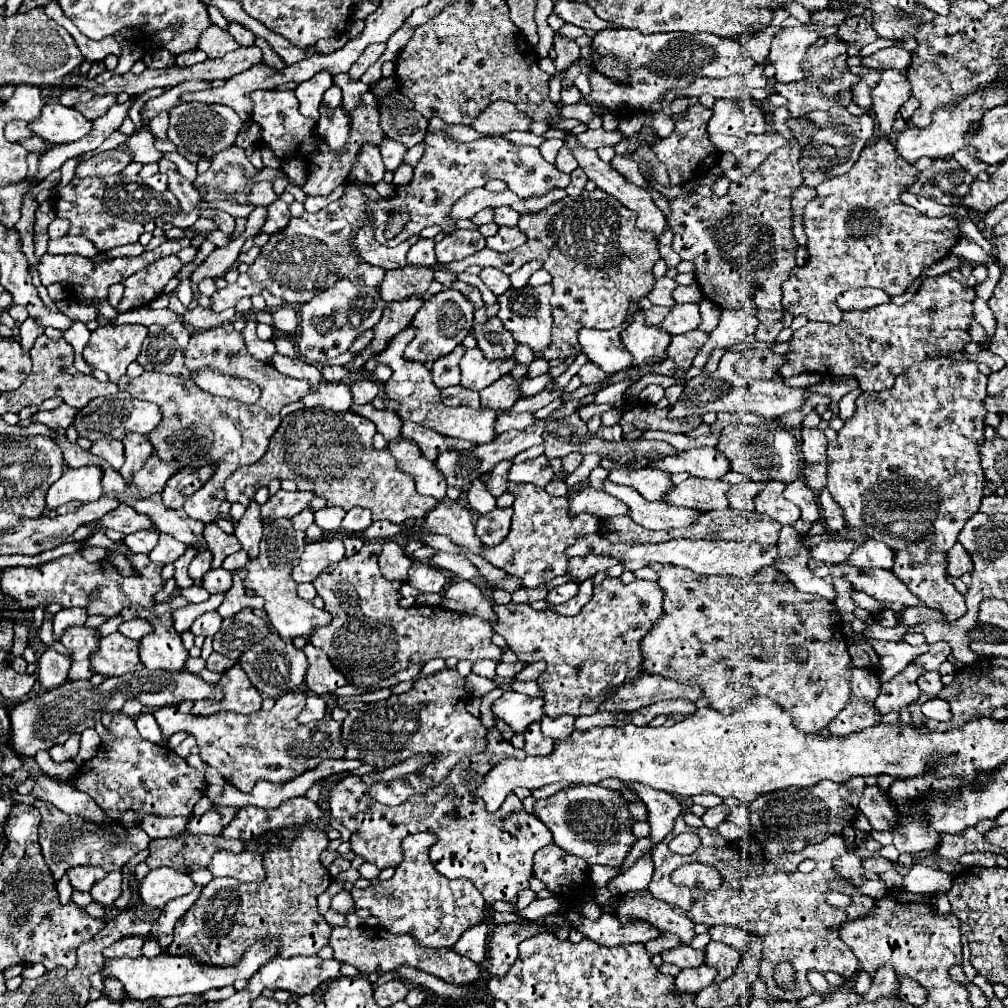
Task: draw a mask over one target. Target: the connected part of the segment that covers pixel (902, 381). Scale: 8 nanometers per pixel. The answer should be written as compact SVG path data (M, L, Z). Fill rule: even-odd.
M937 357L937 359L929 359L929 361L921 361L921 365L913 365L913 369L909 369L909 373L903 373L901 377L897 377L895 385L891 389L885 389L881 393L861 393L855 401L855 413L851 419L845 421L843 429L837 433L837 439L829 443L827 447L827 455L829 455L829 469L827 469L827 489L833 497L833 501L841 507L843 511L843 519L845 519L845 527L847 529L855 529L861 531L863 535L869 535L873 539L881 539L885 541L893 553L895 553L895 565L893 571L897 577L901 577L901 581L905 581L909 585L909 589L919 597L921 603L925 603L931 609L941 611L949 621L959 619L967 609L965 609L965 599L963 595L955 589L953 579L947 573L947 551L957 543L957 533L959 529L965 525L965 521L979 511L981 499L983 499L983 469L981 469L981 453L979 453L979 443L983 441L983 431L985 431L985 417L987 417L987 409L985 409L985 397L987 397L987 377L983 373L979 373L977 363L965 363L965 361L955 361L951 357Z

